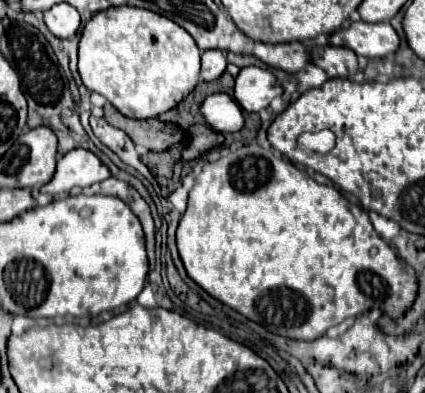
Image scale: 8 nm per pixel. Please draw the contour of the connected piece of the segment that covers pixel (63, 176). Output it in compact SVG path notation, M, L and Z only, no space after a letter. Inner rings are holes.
M74 149L58 159L58 169L52 181L42 187L42 191L56 197L62 193L70 193L74 185L90 187L92 183L100 183L108 177L110 171L100 163L100 159L92 151Z

